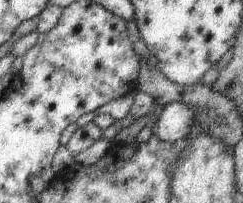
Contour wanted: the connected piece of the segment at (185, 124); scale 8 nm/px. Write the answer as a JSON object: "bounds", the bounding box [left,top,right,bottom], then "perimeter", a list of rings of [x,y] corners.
{"bounds":[152,101,196,144],"perimeter":[[[175,101],[158,114],[152,126],[152,134],[163,142],[178,144],[193,132],[196,122],[194,110],[182,102]]]}

